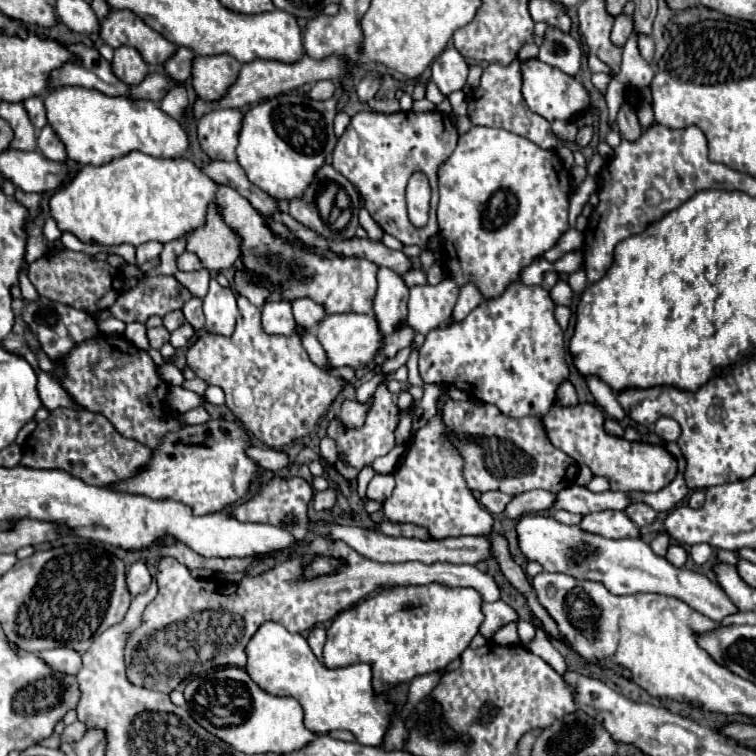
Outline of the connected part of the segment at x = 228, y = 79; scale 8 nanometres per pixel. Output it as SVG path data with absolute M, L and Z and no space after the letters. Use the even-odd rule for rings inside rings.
M229 54L195 56L191 68L191 82L199 98L219 100L235 82L241 64Z

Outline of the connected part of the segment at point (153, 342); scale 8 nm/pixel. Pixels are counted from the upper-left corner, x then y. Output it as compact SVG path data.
M159 326L159 328L149 328L147 330L147 340L149 340L149 346L151 348L161 348L165 342L169 342L169 332L163 328L163 326Z

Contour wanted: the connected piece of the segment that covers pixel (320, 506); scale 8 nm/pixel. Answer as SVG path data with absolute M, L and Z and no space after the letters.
M329 488L329 490L323 490L323 492L315 492L315 498L313 498L313 506L315 510L331 510L335 504L335 492Z

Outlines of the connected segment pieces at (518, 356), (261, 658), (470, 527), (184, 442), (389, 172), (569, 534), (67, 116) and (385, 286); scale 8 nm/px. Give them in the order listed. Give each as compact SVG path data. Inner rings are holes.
M513 282L499 298L481 302L463 322L431 330L419 350L419 374L423 382L443 382L463 390L471 398L495 404L509 418L543 418L555 402L559 384L569 378L563 330L555 320L555 302L551 300L549 290L543 286Z
M265 622L251 638L247 646L247 672L265 692L275 696L297 698L305 712L305 726L315 734L327 734L331 730L349 730L363 746L383 746L385 734L393 724L393 716L397 714L397 706L383 692L373 690L373 672L369 664L327 668L319 658L315 658L313 650L301 634L291 634L277 622Z
M439 414L423 426L409 442L407 458L395 472L395 490L389 500L383 502L383 514L391 522L409 522L427 528L429 536L443 540L449 536L465 534L491 534L493 514L475 500L471 490L465 486L461 466L463 458L443 438L443 424Z
M209 420L197 426L181 426L177 432L167 432L157 448L153 448L149 462L123 482L113 482L105 488L123 490L147 498L171 498L183 502L195 516L219 512L235 504L247 494L251 478L257 474L257 464L245 456L249 434L229 420Z
M365 110L361 114L355 114L345 134L339 138L333 150L333 168L351 180L351 184L365 200L365 208L387 234L399 238L403 244L417 244L421 250L427 250L429 240L437 236L437 168L453 154L457 138L459 132L453 118L439 110L409 110L393 114ZM413 172L423 172L431 184L429 222L423 228L411 224L405 206L405 186Z
M523 516L517 524L519 548L529 558L539 562L545 572L561 572L577 580L595 580L603 582L605 588L613 594L637 594L637 592L655 592L665 596L675 596L685 600L697 612L709 616L715 622L721 622L727 614L737 612L735 604L729 600L725 590L711 582L707 576L675 568L665 558L653 554L649 544L639 538L621 538L611 540L599 534L581 530L579 526L565 526L551 516Z
M61 86L43 98L47 122L65 144L67 156L79 164L101 166L133 150L157 158L177 158L187 150L187 134L181 124L151 100L107 96L99 90Z
M379 268L377 282L379 288L377 288L373 312L375 312L379 332L387 336L405 324L409 288L405 286L403 278L389 268Z

